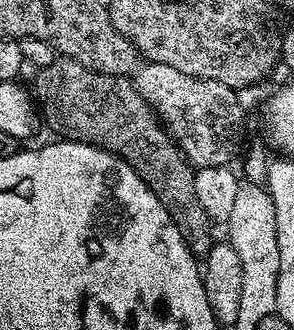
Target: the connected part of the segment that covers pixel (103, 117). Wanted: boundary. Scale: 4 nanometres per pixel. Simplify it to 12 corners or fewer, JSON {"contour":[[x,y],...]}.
{"contour":[[64,56],[40,117],[122,158],[195,256],[215,235],[195,170],[128,77]]}

